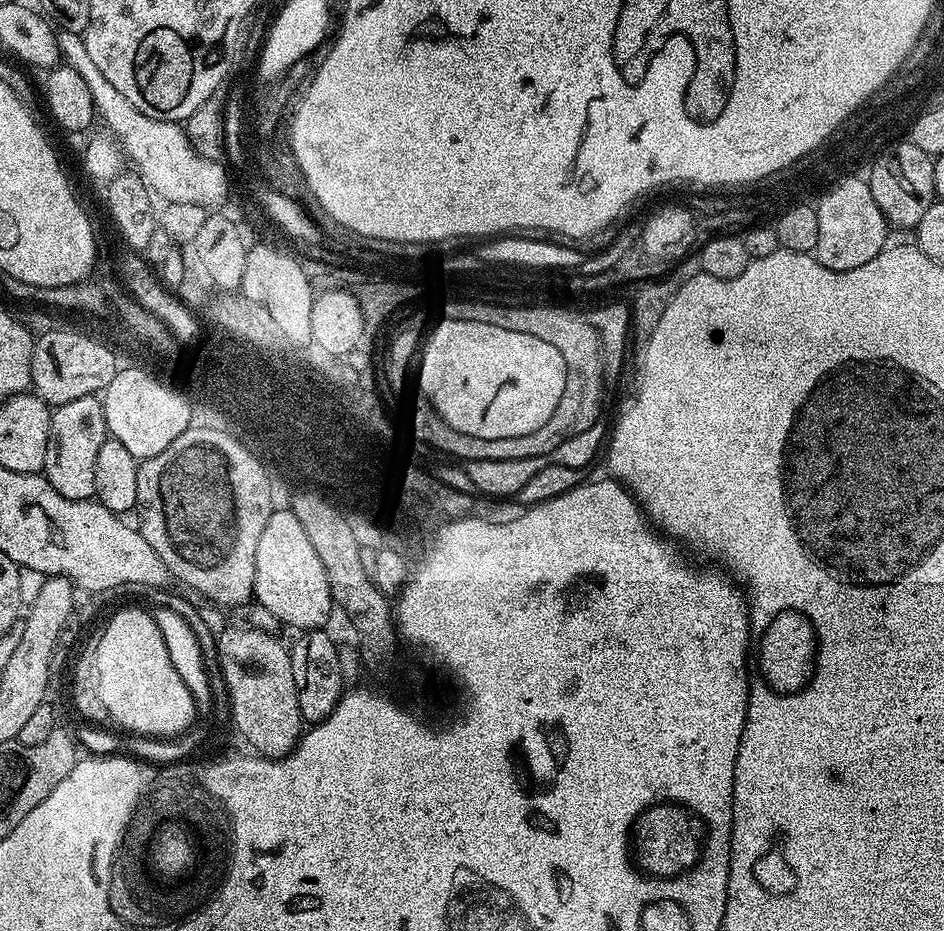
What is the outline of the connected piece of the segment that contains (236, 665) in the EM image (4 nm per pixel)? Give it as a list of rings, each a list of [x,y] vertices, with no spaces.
[[[225,627],[216,636],[221,672],[229,694],[231,727],[248,739],[253,753],[278,760],[288,755],[302,735],[298,690],[294,686],[291,651],[276,636],[260,628]]]

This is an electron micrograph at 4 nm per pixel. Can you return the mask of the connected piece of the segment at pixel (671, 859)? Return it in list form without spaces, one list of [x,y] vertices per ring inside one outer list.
[[[671,802],[650,805],[637,818],[630,833],[635,863],[650,876],[681,876],[690,871],[700,860],[705,843],[704,821],[683,804]]]

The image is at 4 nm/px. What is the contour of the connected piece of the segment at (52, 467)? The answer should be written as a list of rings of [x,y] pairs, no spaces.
[[[96,396],[74,398],[74,402],[66,402],[53,411],[42,474],[62,498],[90,500],[95,497],[94,462],[98,462],[98,450],[102,450],[107,439],[104,405]]]

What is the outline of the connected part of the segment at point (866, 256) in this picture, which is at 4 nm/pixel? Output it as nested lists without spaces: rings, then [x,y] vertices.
[[[867,179],[842,181],[821,198],[815,209],[818,214],[818,246],[814,255],[830,270],[845,272],[854,270],[854,266],[866,266],[866,262],[883,252],[889,243],[890,225],[874,200]]]

